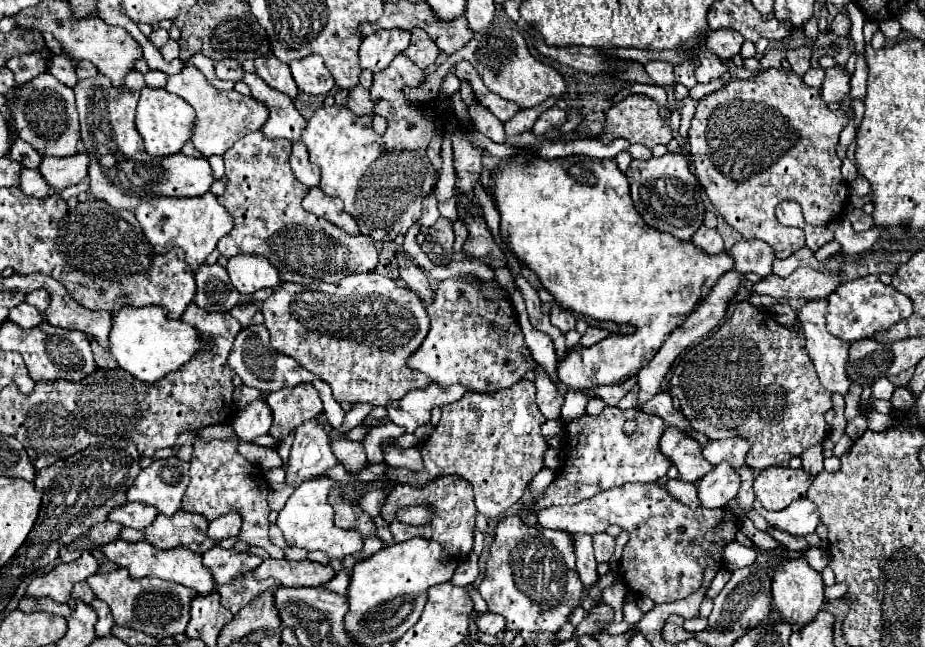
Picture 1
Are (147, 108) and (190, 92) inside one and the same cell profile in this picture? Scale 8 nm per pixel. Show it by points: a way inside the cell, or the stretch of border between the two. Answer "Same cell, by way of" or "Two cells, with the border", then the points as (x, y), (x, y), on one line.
Two cells, with the border (164, 88), (167, 92), (180, 96), (189, 106), (195, 109), (197, 113), (196, 129), (194, 129), (192, 139), (190, 140)

